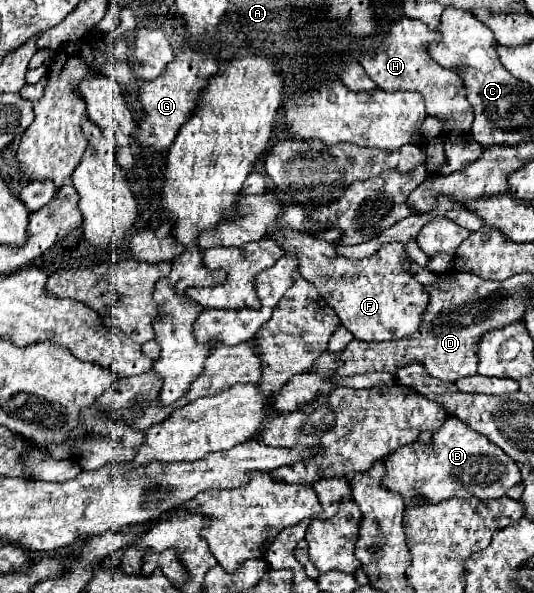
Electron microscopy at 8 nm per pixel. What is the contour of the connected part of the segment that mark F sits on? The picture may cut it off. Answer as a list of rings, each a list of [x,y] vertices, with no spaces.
[[[283,228],[273,236],[283,248],[285,252],[295,252],[295,256],[299,258],[299,272],[305,280],[309,280],[321,294],[321,298],[337,312],[341,324],[357,338],[357,340],[367,340],[367,342],[383,342],[383,340],[401,340],[407,338],[415,332],[421,330],[421,322],[423,322],[423,314],[429,306],[429,292],[425,290],[425,286],[415,278],[415,274],[411,274],[405,266],[413,264],[407,256],[407,250],[403,244],[393,242],[393,244],[383,244],[373,256],[363,258],[363,260],[349,260],[341,254],[337,254],[335,246],[315,238],[313,234],[305,234],[299,230],[291,230],[291,228]]]

